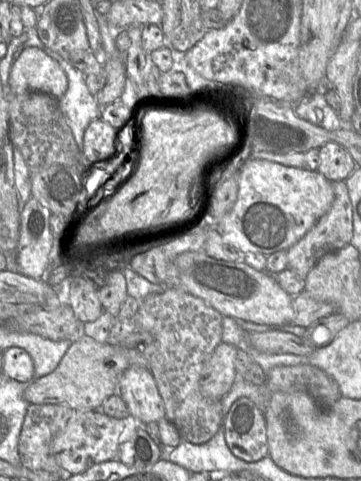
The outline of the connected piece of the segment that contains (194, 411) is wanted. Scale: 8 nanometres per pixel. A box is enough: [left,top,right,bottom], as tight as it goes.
[137,288,224,444]

